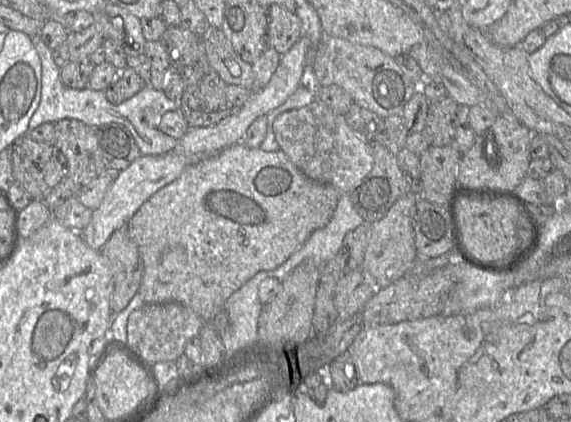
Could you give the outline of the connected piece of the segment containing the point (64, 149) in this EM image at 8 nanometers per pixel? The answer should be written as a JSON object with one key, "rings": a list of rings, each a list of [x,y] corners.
{"rings":[[[62,119],[54,124],[54,129],[54,146],[66,160],[65,176],[77,187],[106,170],[95,128],[75,119]]]}

